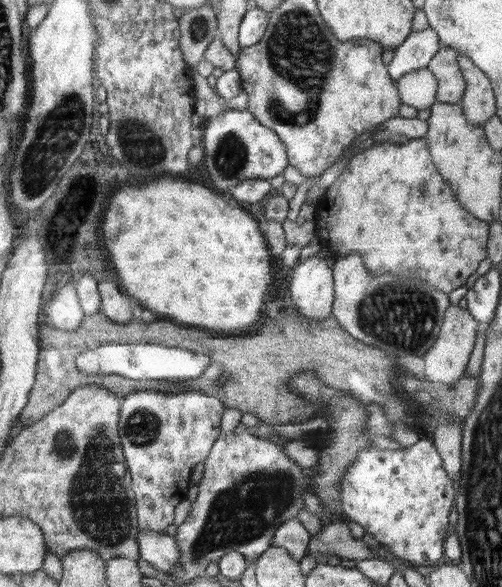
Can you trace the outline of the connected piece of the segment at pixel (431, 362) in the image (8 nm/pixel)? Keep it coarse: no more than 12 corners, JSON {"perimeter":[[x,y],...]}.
{"perimeter":[[448,305],[421,356],[427,381],[451,385],[470,358],[478,324]]}

